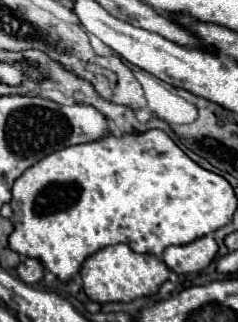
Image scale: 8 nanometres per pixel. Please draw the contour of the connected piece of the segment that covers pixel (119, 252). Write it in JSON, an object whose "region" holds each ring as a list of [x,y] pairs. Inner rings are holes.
{"region":[[[113,245],[99,249],[81,267],[83,289],[91,301],[97,303],[129,303],[135,299],[149,299],[159,293],[159,287],[169,279],[169,267],[155,255],[141,255],[127,245]]]}

